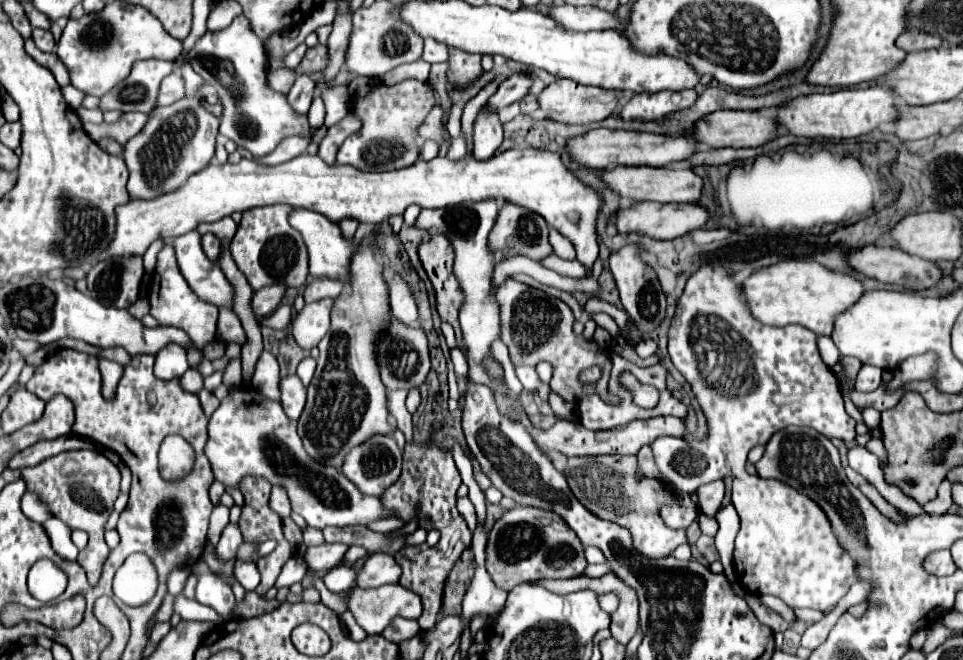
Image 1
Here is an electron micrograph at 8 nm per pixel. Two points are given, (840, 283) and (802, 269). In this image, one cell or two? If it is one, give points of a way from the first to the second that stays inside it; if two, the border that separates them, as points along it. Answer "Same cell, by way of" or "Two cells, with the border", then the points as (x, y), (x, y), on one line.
Same cell, by way of (821, 278)

